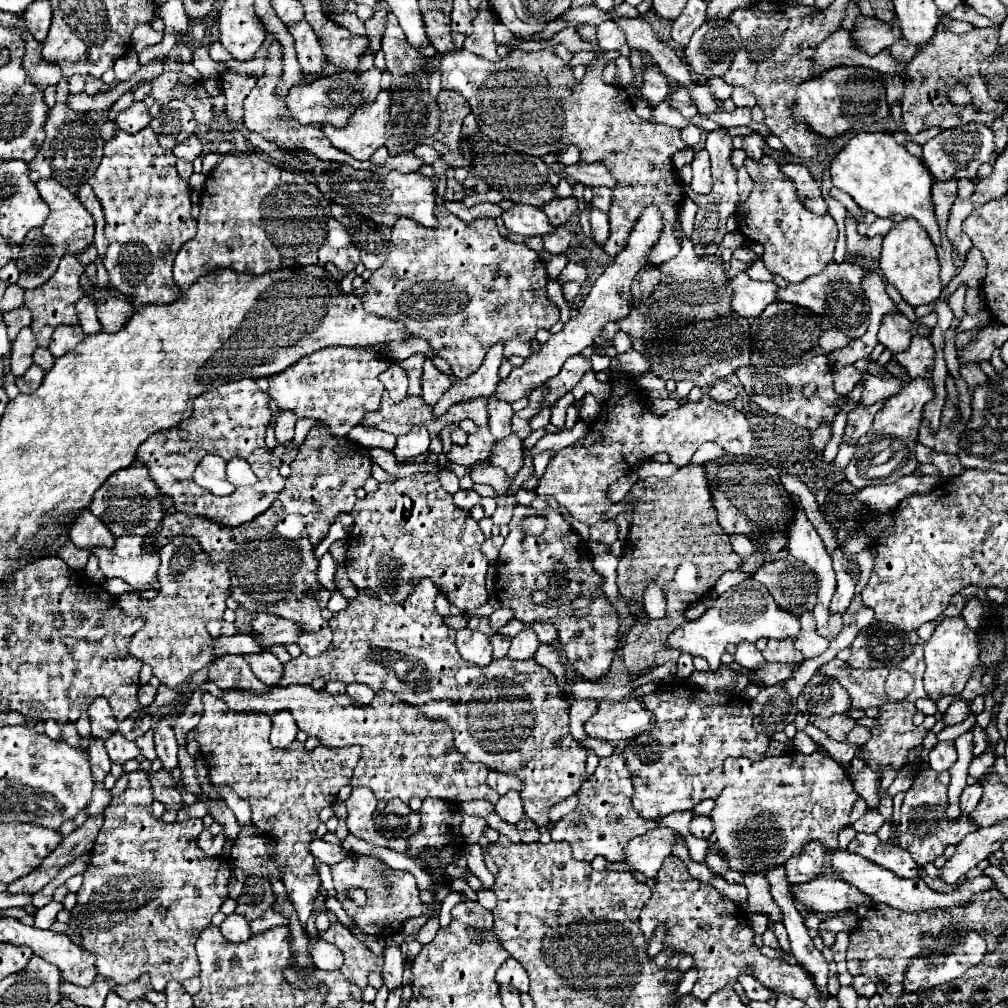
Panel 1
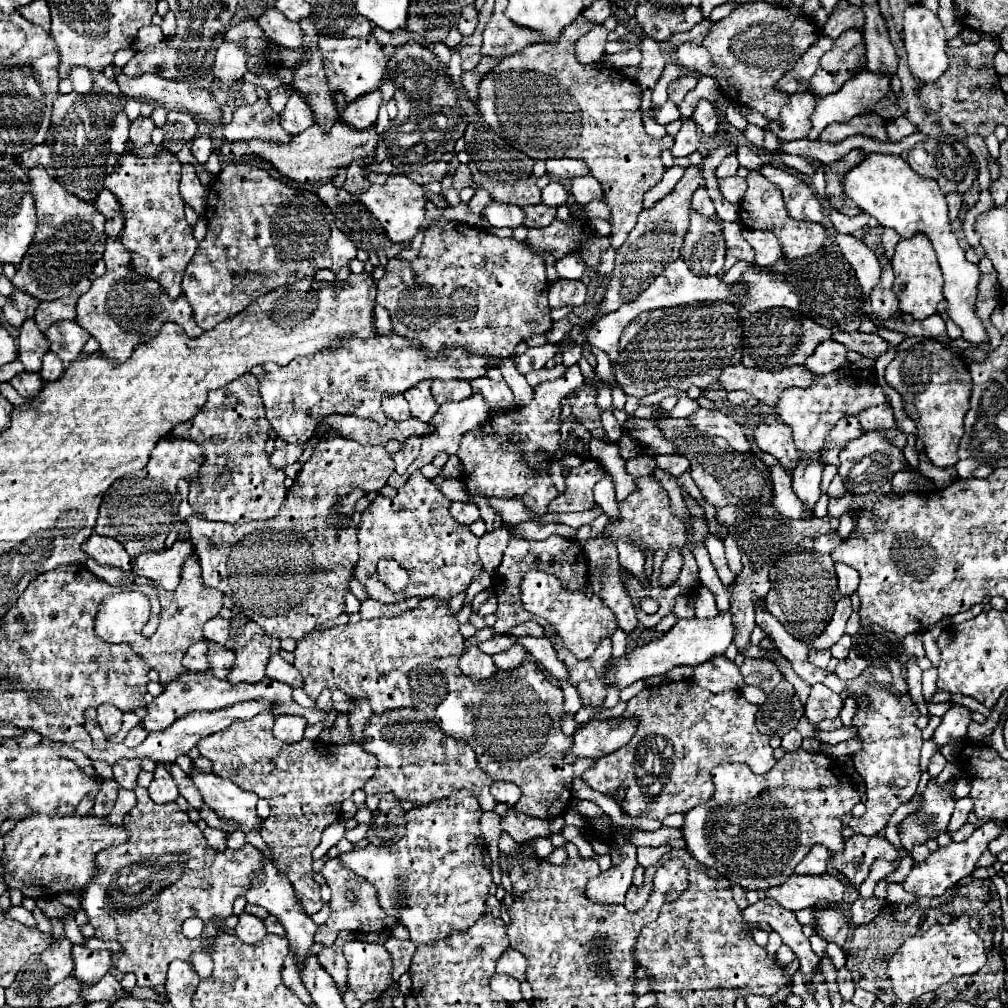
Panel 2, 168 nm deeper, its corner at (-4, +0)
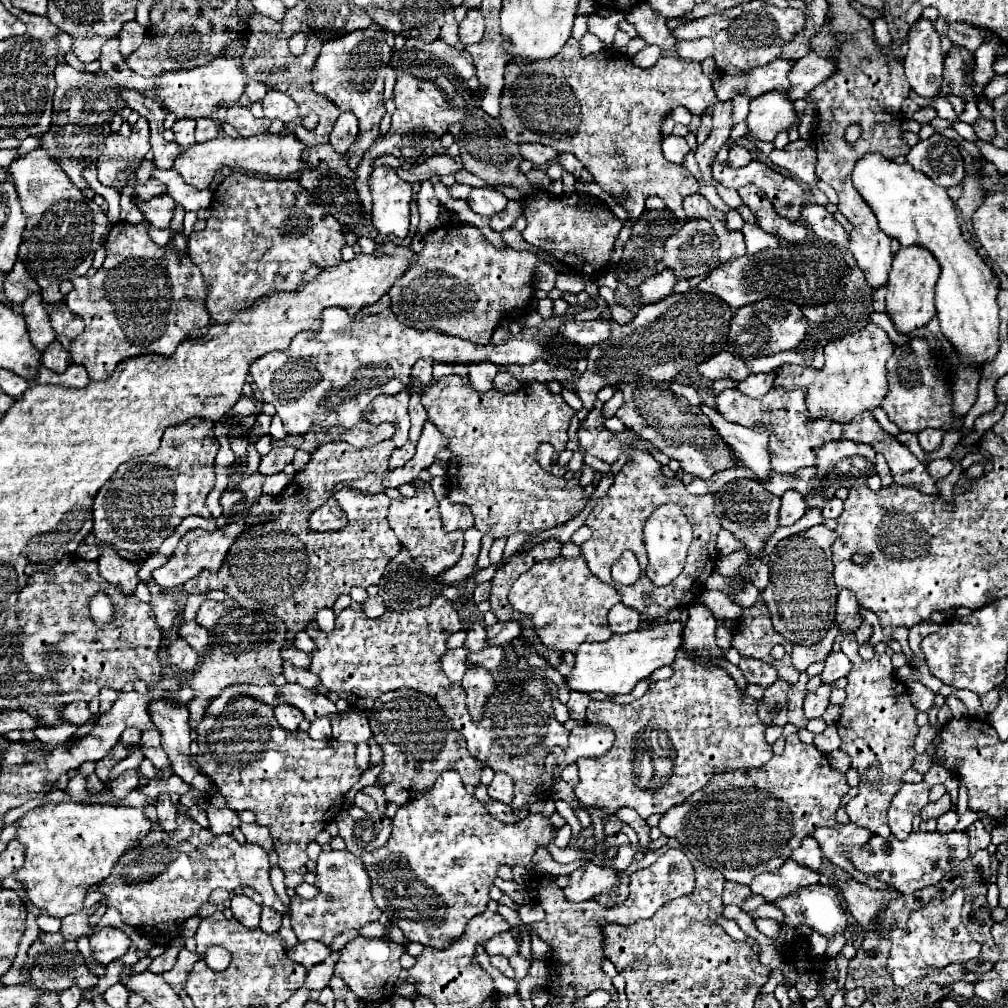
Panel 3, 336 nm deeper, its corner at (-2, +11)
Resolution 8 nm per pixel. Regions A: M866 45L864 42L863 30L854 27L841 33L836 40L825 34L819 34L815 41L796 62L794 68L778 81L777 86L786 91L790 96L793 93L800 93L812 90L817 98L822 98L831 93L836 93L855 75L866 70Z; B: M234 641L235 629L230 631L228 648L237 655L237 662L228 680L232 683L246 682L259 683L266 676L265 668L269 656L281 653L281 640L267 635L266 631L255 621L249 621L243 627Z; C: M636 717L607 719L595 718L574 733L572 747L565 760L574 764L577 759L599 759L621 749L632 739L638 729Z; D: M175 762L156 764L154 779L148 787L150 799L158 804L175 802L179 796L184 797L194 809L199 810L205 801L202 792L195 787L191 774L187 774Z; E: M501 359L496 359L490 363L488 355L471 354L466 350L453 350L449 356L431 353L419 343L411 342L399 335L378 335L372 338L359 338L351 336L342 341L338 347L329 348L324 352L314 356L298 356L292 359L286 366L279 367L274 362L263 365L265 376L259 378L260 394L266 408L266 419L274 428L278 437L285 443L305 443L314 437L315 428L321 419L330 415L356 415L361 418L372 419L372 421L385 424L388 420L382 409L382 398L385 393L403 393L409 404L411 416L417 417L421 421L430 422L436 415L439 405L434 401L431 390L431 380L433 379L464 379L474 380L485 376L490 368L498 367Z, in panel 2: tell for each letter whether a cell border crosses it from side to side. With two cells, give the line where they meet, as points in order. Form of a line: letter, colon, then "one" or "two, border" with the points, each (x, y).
A: two, border (835, 40), (819, 58), (818, 66), (810, 79), (810, 89)
B: one
C: one
D: two, border (168, 763), (167, 767), (180, 795)
E: two, border (430, 380), (422, 379), (402, 392)

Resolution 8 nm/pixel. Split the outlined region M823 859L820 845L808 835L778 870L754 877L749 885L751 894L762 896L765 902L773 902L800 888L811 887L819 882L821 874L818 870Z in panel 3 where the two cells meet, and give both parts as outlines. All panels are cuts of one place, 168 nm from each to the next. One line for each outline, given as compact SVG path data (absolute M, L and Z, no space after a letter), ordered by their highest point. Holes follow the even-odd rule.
M810 835L803 838L800 847L792 852L791 857L796 863L814 871L819 870L824 859L820 851L820 845L818 845L816 840L813 840Z
M791 857L775 872L764 872L755 876L749 888L751 894L762 896L765 902L773 902L800 888L813 886L819 882L820 876L818 871L805 868Z

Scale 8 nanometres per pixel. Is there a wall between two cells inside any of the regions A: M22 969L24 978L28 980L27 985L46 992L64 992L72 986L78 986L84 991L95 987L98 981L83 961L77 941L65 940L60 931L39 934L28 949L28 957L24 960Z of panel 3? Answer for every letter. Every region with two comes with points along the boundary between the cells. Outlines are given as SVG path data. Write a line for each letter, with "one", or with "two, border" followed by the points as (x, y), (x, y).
A: one

